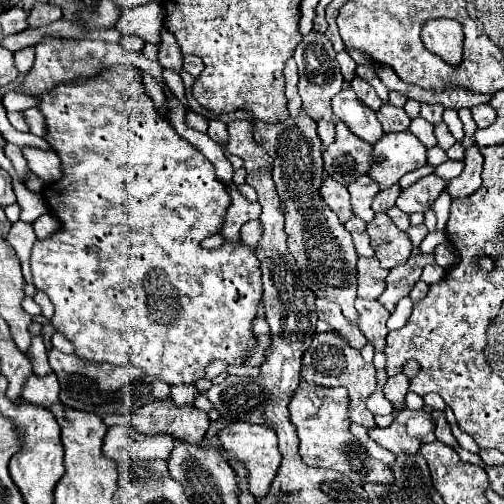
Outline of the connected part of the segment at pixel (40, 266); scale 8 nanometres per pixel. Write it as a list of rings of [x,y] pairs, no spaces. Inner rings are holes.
[[[111,67],[111,69],[103,69],[99,75],[95,75],[91,79],[77,79],[71,83],[57,85],[51,93],[41,95],[39,109],[45,115],[47,129],[49,129],[45,139],[51,143],[51,147],[55,149],[55,153],[59,155],[59,159],[63,163],[63,179],[59,183],[47,185],[43,189],[43,195],[47,197],[51,211],[61,221],[61,229],[43,241],[37,241],[31,251],[33,285],[37,287],[37,291],[45,291],[47,297],[55,305],[55,315],[49,319],[51,325],[55,327],[55,331],[65,335],[73,343],[75,355],[83,361],[133,365],[157,379],[165,381],[167,385],[189,385],[189,383],[199,381],[201,377],[205,377],[205,367],[211,361],[223,361],[227,365],[241,365],[245,355],[253,347],[251,327],[253,327],[253,319],[257,315],[257,307],[259,307],[261,293],[263,293],[259,259],[255,257],[255,249],[241,247],[239,243],[231,245],[229,241],[225,241],[219,249],[203,249],[201,247],[201,241],[205,237],[211,237],[221,231],[225,213],[231,203],[231,195],[227,191],[227,185],[215,177],[215,167],[211,165],[211,161],[203,153],[199,153],[193,145],[189,145],[183,137],[179,137],[175,133],[175,129],[171,127],[171,123],[155,111],[153,101],[145,95],[143,83],[139,79],[139,69],[135,69],[135,73],[131,75],[131,71],[127,67]],[[101,125],[105,125],[105,129],[109,129],[109,133],[113,133],[113,145],[117,145],[117,161],[121,161],[121,165],[129,165],[129,173],[137,173],[137,177],[141,177],[141,193],[137,193],[137,213],[141,213],[141,221],[145,221],[145,225],[149,225],[149,233],[153,233],[153,237],[157,237],[157,265],[153,265],[153,269],[101,269]]]

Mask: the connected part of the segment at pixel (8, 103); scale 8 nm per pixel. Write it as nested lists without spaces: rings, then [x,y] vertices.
[[[5,95],[3,97],[3,105],[9,113],[37,107],[37,103],[39,103],[39,97],[27,97],[27,99],[19,99],[19,95]]]

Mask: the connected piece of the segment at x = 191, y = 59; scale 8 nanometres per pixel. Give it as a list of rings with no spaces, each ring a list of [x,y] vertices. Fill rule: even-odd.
[[[185,55],[185,59],[183,59],[183,69],[185,69],[187,73],[191,73],[193,77],[199,77],[204,67],[201,58],[195,57],[195,55]]]

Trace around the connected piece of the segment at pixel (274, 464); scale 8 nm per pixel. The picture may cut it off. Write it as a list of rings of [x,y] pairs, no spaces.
[[[233,423],[229,427],[225,427],[223,431],[219,431],[219,441],[221,447],[225,451],[225,455],[239,459],[249,475],[247,475],[247,483],[251,487],[251,493],[257,499],[263,499],[269,493],[271,481],[277,475],[277,469],[281,465],[281,453],[277,449],[277,435],[273,433],[273,429],[265,427],[265,425],[251,425],[251,423]]]

